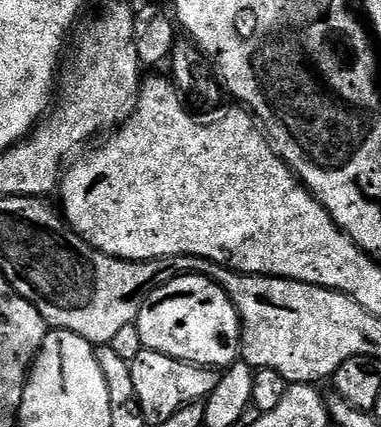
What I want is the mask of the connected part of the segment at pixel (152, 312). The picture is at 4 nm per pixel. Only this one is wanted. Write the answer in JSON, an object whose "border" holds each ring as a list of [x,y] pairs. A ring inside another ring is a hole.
{"border":[[[180,273],[172,281],[155,287],[146,296],[146,300],[142,302],[136,326],[145,350],[164,353],[168,357],[176,357],[180,361],[188,361],[201,367],[225,369],[235,362],[240,355],[242,325],[234,302],[227,297],[223,287],[219,287],[211,279],[205,279],[202,275],[183,275]]]}

